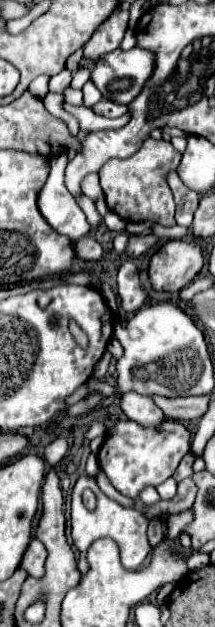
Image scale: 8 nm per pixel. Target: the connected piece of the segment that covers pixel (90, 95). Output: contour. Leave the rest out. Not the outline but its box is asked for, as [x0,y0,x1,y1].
[82,79,102,108]

